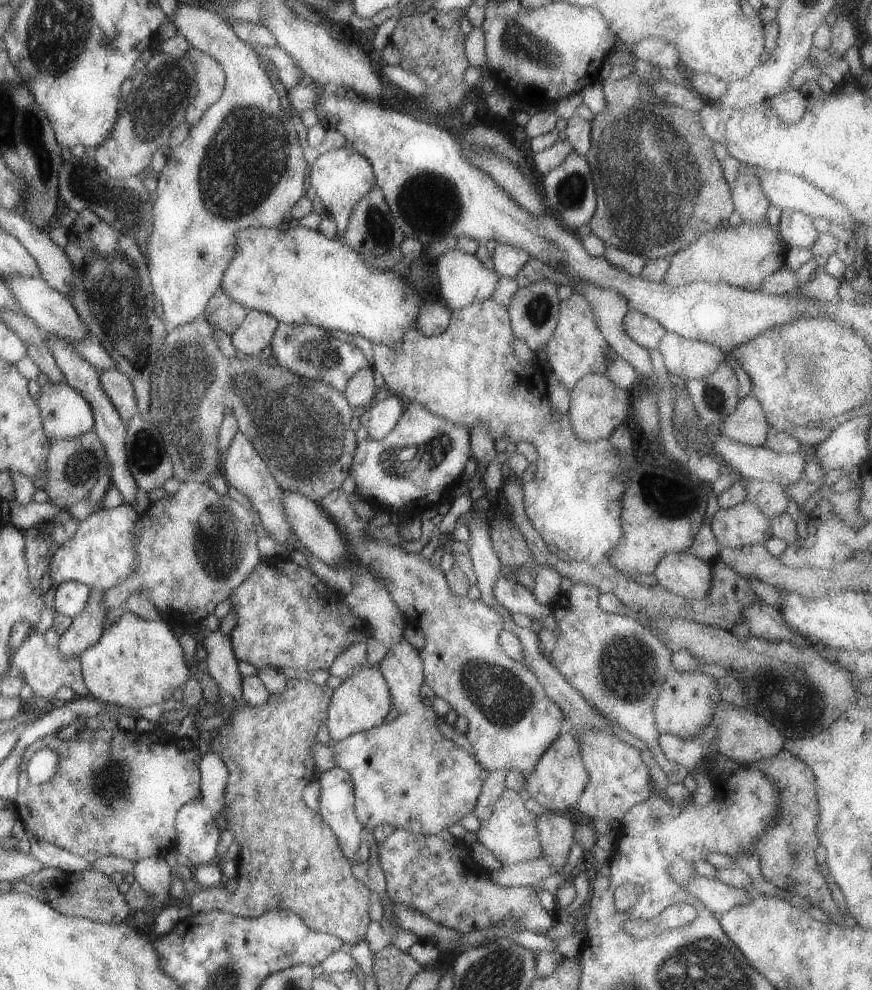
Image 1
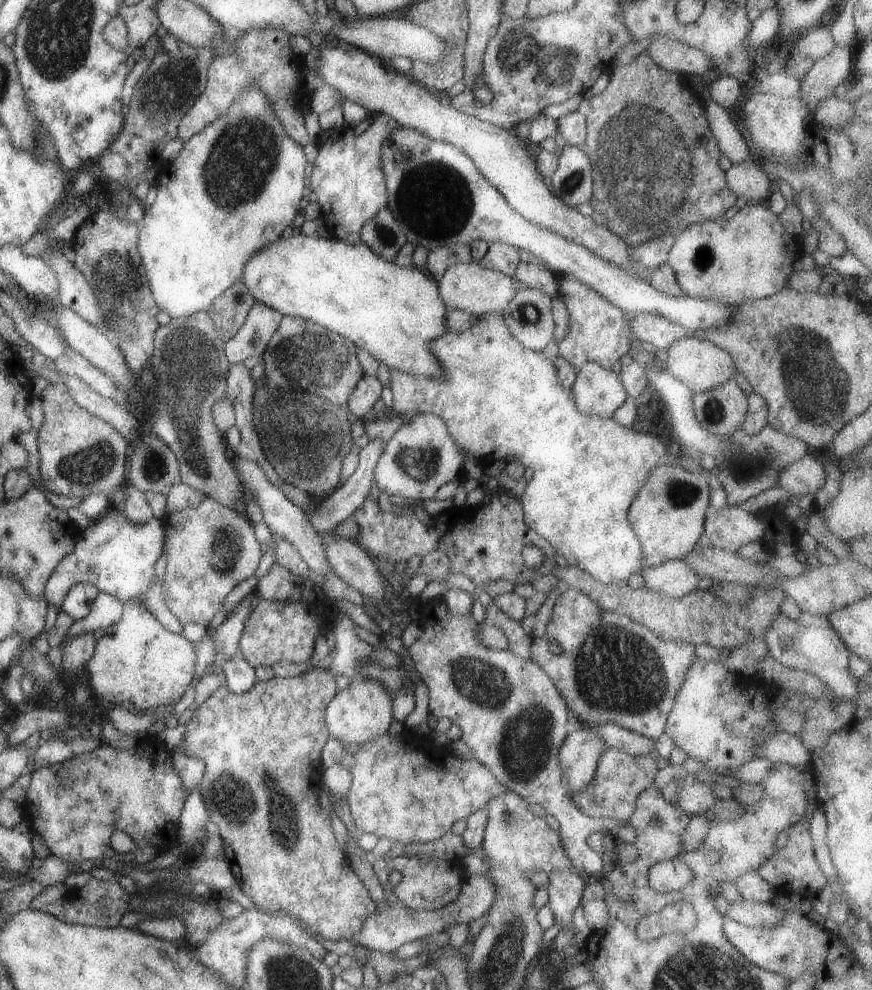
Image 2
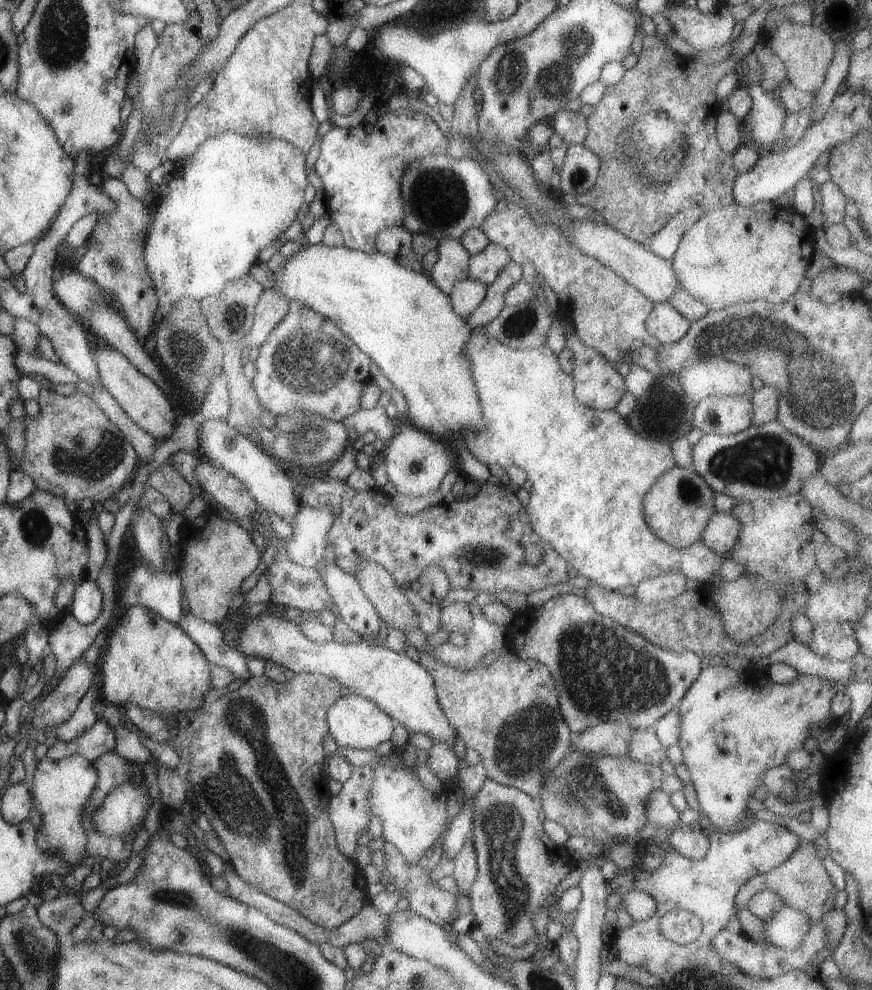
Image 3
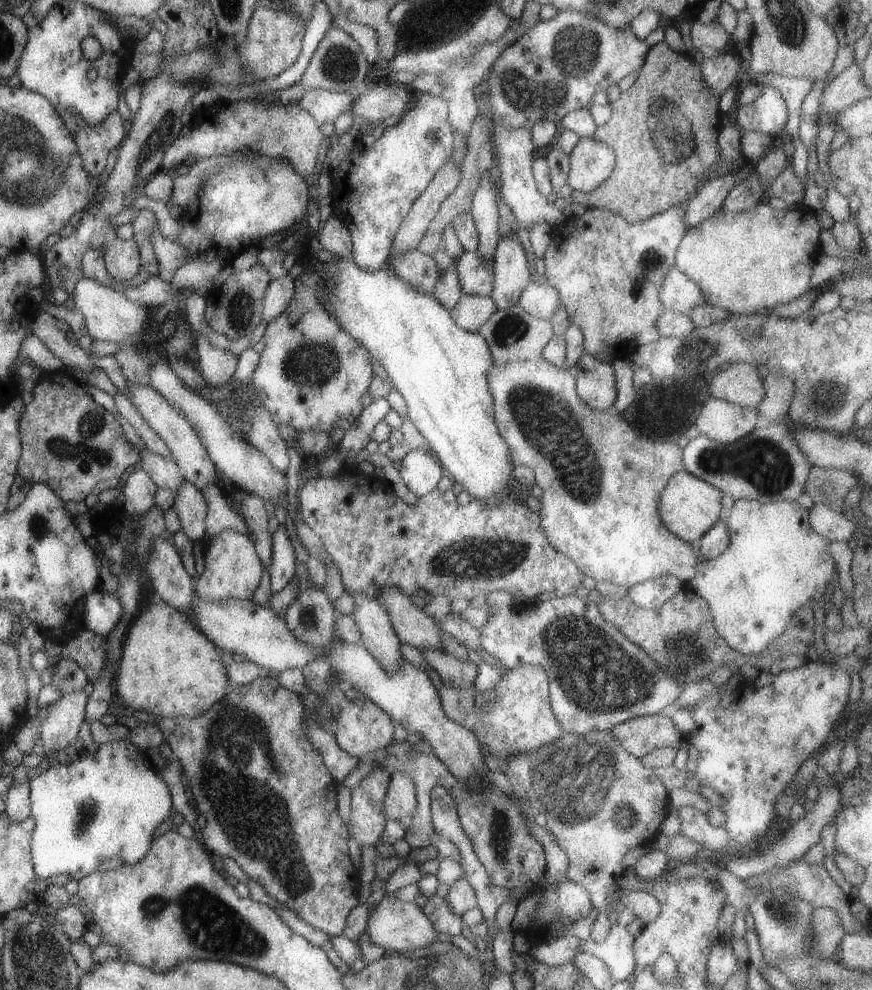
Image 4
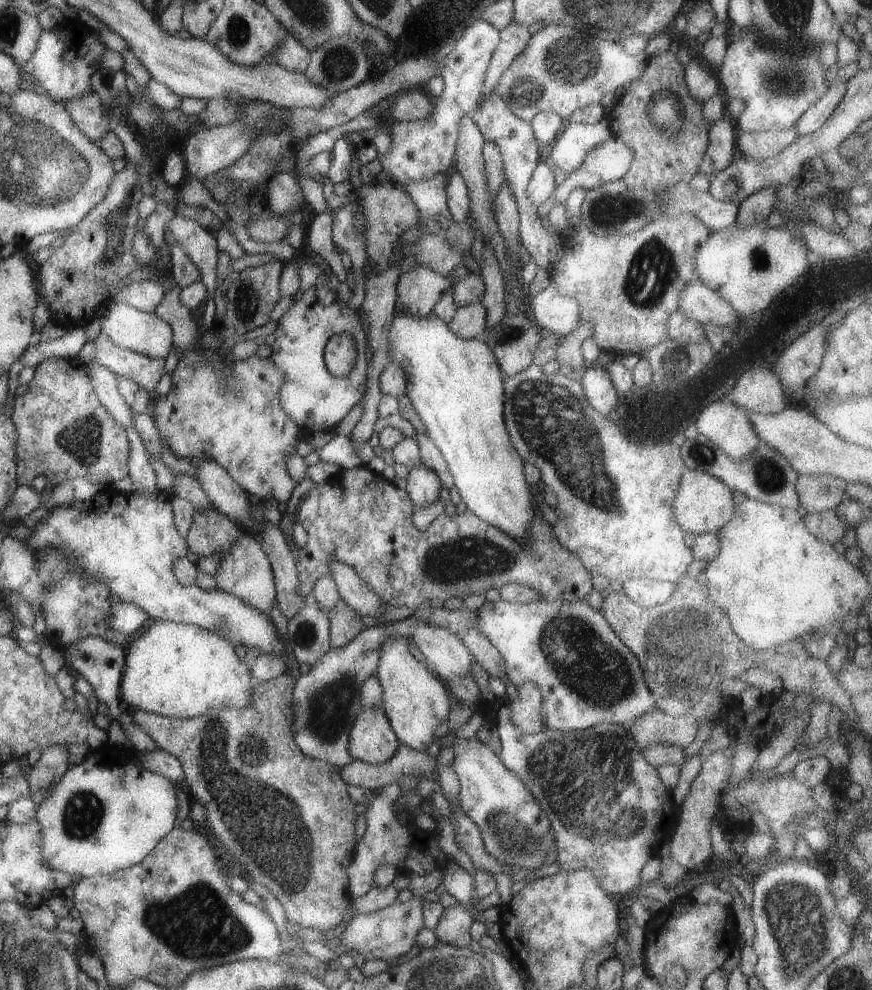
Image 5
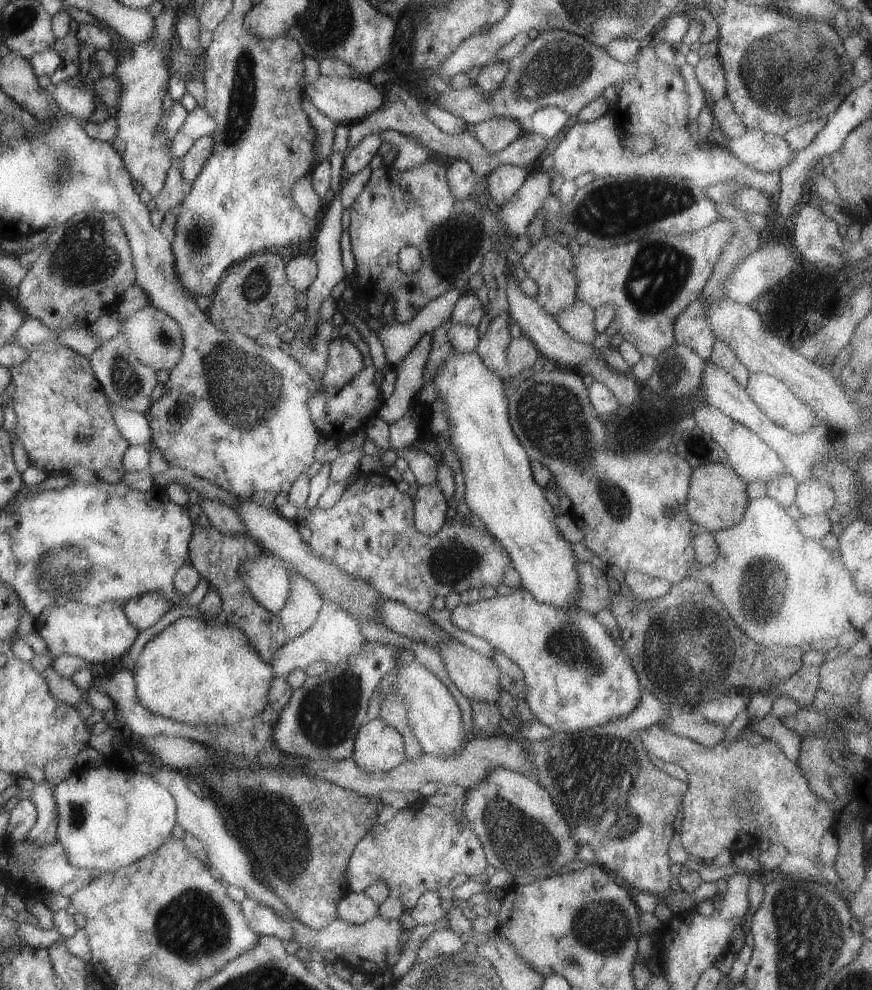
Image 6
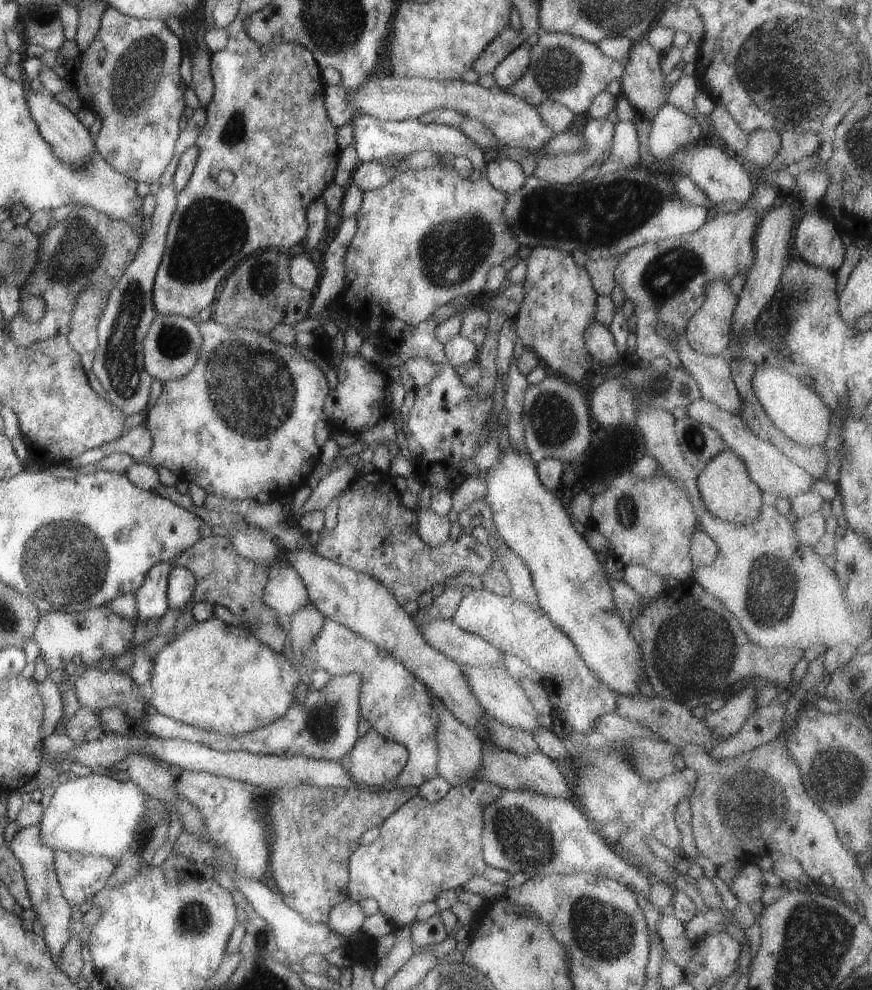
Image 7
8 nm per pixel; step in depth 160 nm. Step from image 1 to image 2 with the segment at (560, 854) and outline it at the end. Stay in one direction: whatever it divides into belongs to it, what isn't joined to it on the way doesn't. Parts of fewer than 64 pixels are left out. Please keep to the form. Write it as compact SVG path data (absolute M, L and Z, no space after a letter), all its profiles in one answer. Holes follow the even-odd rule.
M573 870L549 871L547 876L547 906L560 930L569 929L572 926L571 914L581 904L580 896L585 883Z

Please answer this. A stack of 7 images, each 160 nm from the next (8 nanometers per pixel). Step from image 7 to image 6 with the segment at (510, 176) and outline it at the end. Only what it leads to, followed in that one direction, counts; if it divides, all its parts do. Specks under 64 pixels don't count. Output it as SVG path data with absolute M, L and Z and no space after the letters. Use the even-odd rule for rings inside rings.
M499 165L486 174L487 200L491 207L505 204L525 182L529 169L517 165Z

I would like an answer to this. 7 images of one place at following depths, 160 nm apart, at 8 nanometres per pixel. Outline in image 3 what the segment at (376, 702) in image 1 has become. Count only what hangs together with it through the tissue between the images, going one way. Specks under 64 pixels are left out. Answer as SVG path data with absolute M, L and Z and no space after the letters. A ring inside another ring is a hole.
M349 693L340 696L325 713L328 734L333 738L337 747L351 747L354 749L374 749L377 744L389 739L395 725L371 700Z

